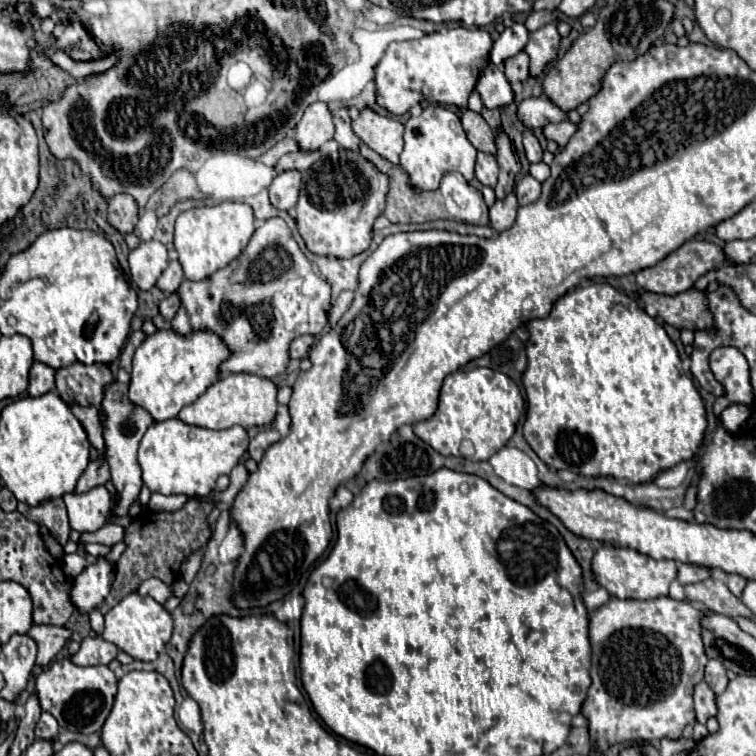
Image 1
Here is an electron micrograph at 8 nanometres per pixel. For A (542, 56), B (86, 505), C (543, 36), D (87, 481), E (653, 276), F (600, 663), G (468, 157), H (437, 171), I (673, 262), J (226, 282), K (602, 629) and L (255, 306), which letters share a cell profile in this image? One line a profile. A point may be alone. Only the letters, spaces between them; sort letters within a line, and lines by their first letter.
A C
B
D
E I
F K
G H
J L

